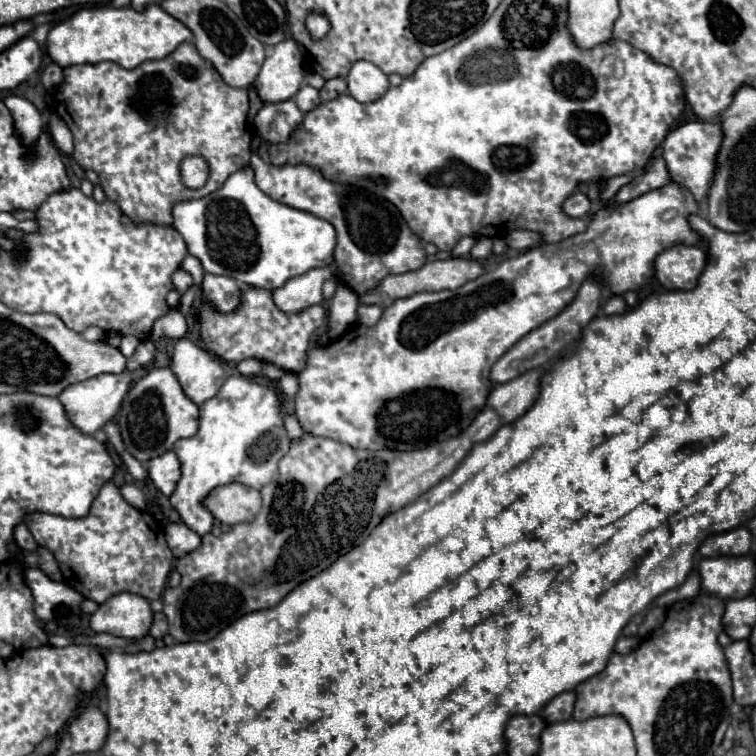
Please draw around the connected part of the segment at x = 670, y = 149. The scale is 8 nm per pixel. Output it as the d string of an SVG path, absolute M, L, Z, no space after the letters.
M695 120L683 122L677 128L673 128L663 142L663 160L667 164L669 178L673 182L687 186L699 202L705 200L707 186L711 186L711 174L715 174L715 150L719 150L719 138L719 124Z

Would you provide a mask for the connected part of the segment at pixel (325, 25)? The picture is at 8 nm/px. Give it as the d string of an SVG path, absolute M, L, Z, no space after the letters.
M309 14L307 18L307 28L313 38L323 38L329 32L329 22L321 14Z

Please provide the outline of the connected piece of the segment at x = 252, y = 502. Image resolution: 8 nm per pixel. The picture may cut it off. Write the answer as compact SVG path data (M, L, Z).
M227 484L213 490L213 494L205 500L205 506L223 524L233 526L251 522L261 510L261 492L243 484Z

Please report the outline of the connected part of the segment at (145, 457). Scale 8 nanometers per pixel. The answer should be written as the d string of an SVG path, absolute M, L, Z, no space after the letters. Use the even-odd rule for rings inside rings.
M153 368L149 374L137 380L135 386L125 396L123 406L115 418L127 452L143 464L171 450L171 446L177 440L195 436L197 420L199 420L197 404L185 396L177 376L169 368Z

